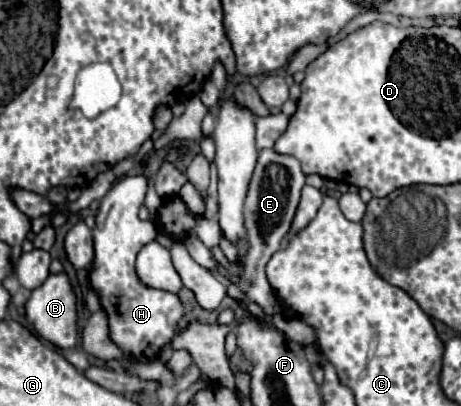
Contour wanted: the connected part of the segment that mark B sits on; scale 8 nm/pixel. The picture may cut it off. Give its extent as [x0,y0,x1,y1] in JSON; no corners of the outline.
[26,273,78,349]

